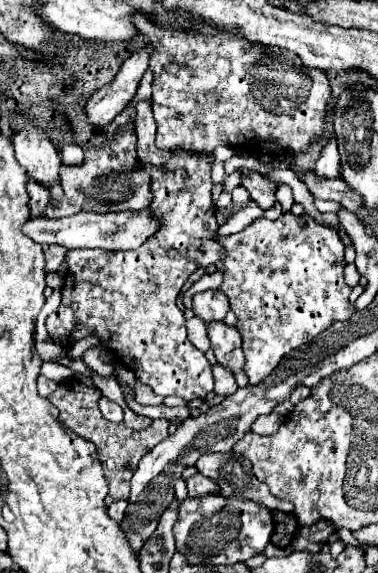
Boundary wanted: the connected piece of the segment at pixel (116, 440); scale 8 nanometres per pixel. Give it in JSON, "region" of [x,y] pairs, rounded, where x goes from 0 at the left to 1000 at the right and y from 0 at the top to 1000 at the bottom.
{"region":[[[228,672],[151,677],[127,696],[138,700],[138,707],[148,707],[159,714],[159,735],[175,745],[185,745],[196,756],[243,770],[259,780],[259,798],[265,798],[275,832],[280,832],[286,850],[291,850],[286,867],[280,867],[280,881],[296,881],[312,871],[339,874],[339,853],[344,853],[349,825],[360,822],[360,812],[370,808],[370,801],[386,791],[397,791],[423,770],[434,770],[444,763],[444,735],[439,731],[413,731],[413,742],[397,742],[376,752],[349,752],[328,738],[317,738],[317,742],[291,738],[286,731],[270,728],[265,714],[259,714],[265,679],[228,675]]]}

